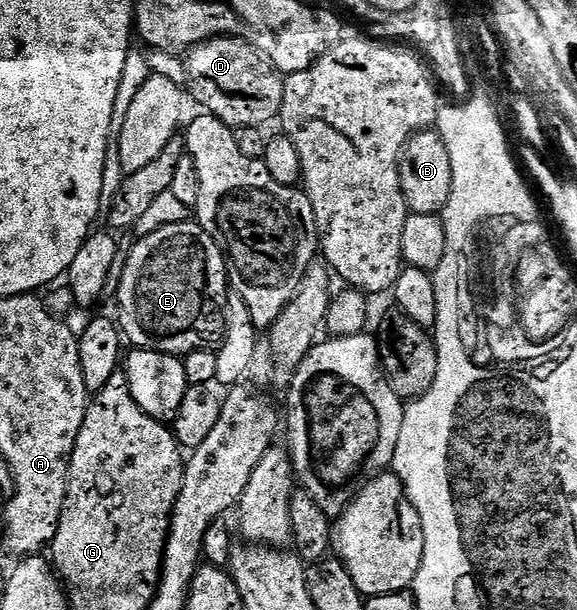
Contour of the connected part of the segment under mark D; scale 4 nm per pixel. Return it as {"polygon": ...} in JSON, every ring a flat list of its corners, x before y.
{"polygon":[[237,36,214,37,191,49,186,58,187,77,193,96,204,106,209,113,217,115,226,125,238,129,240,127,266,126,270,120,279,117,283,104,283,86,285,79,277,68,256,50,251,44]]}

